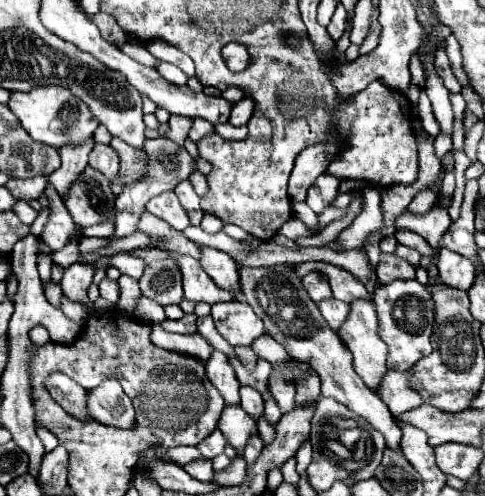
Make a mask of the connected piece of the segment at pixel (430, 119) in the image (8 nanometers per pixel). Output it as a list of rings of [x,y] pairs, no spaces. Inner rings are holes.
[[[425,92],[419,96],[419,102],[417,102],[417,110],[419,110],[419,116],[421,116],[421,122],[425,126],[425,131],[436,137],[440,134],[440,127],[434,117],[433,108],[429,104],[429,98],[425,96]]]

